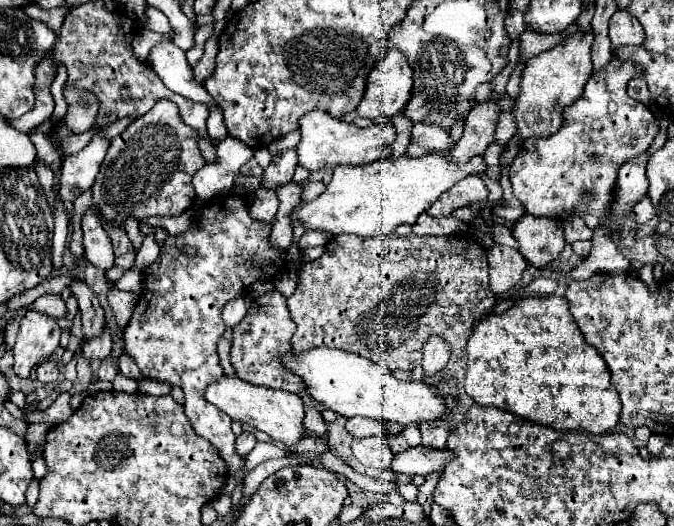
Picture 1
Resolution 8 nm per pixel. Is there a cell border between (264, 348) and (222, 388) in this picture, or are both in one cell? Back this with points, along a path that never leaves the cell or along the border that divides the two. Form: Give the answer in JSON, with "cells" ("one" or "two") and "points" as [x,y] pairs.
{"cells":"two","points":[[236,376],[243,378],[243,381],[246,381],[247,383],[252,383],[253,385],[270,387],[271,389],[278,389],[289,393],[299,394]]}

